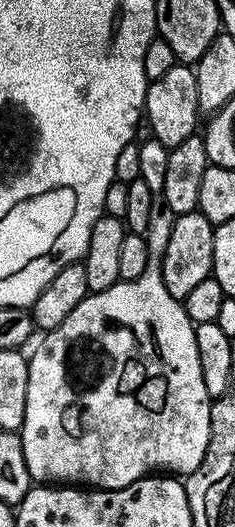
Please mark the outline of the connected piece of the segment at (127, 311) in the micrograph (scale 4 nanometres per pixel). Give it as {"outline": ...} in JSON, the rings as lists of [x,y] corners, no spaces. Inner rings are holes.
{"outline":[[[151,138],[145,139],[140,144],[139,150],[139,174],[146,182],[150,190],[151,206],[148,217],[148,226],[143,234],[147,248],[146,270],[138,278],[133,280],[120,280],[114,286],[110,286],[101,292],[89,294],[70,315],[54,330],[43,333],[40,345],[30,352],[28,361],[28,385],[26,386],[26,418],[24,426],[19,434],[22,438],[22,450],[26,454],[26,470],[30,470],[33,481],[44,486],[87,486],[92,490],[107,490],[109,488],[121,488],[130,486],[143,476],[156,473],[181,474],[199,472],[201,464],[204,463],[204,455],[210,442],[210,414],[212,413],[213,397],[208,395],[206,382],[202,382],[202,366],[198,362],[198,342],[196,341],[196,330],[192,320],[186,314],[183,303],[176,300],[166,290],[166,282],[160,273],[160,259],[166,254],[167,243],[170,242],[170,233],[173,230],[173,222],[176,216],[167,205],[162,190],[164,178],[166,178],[166,158],[169,149],[164,144]]]}

